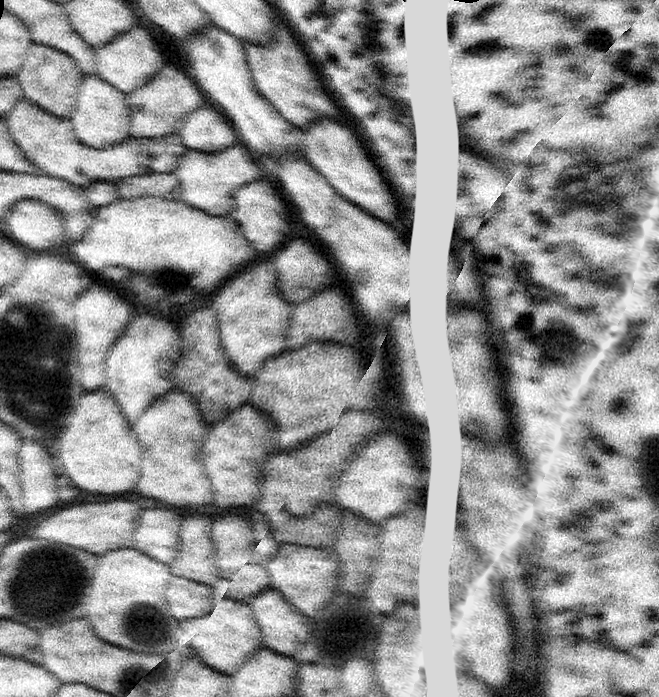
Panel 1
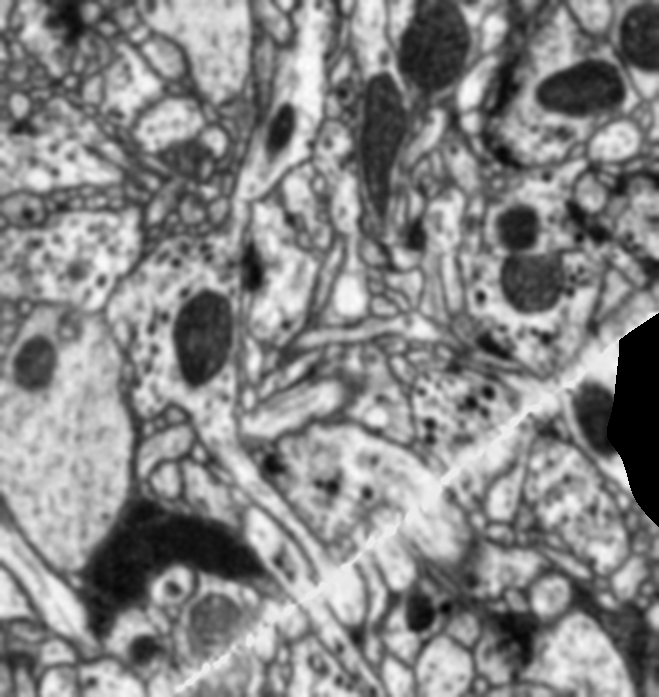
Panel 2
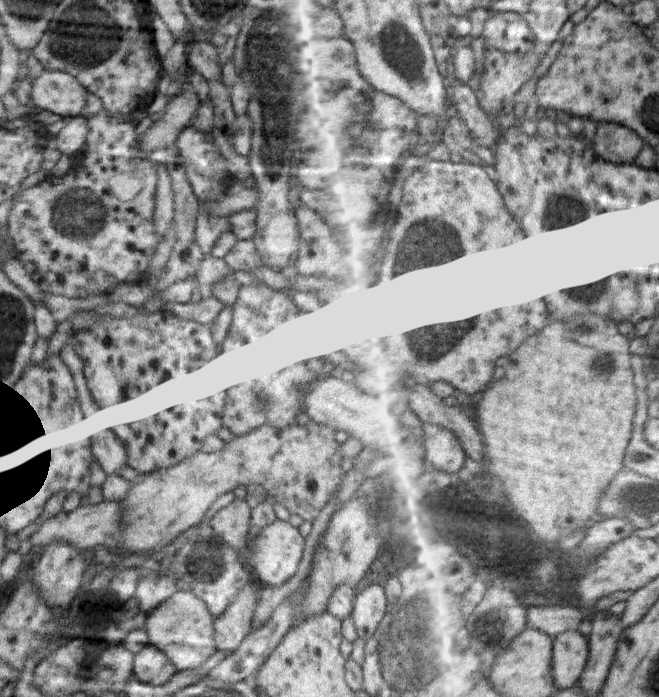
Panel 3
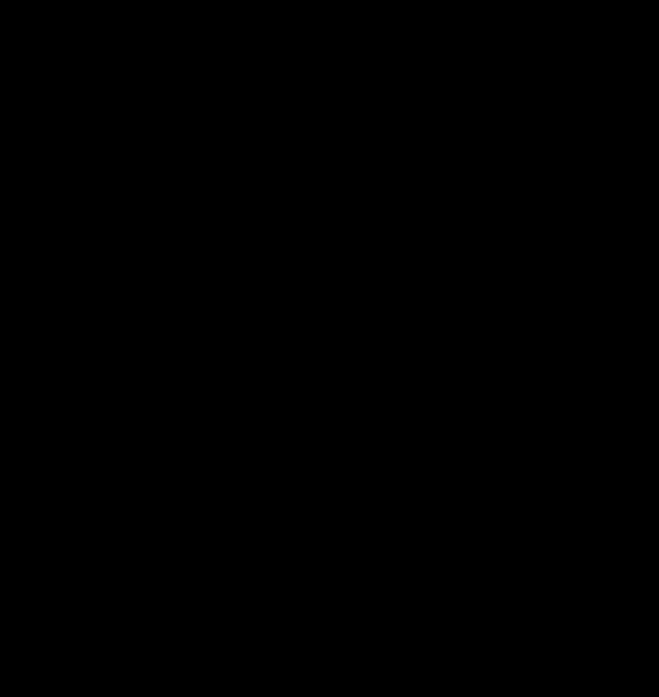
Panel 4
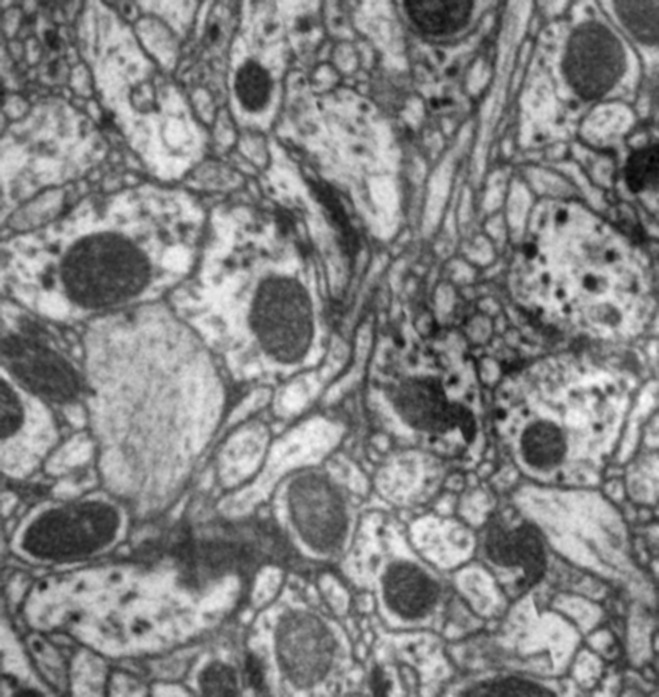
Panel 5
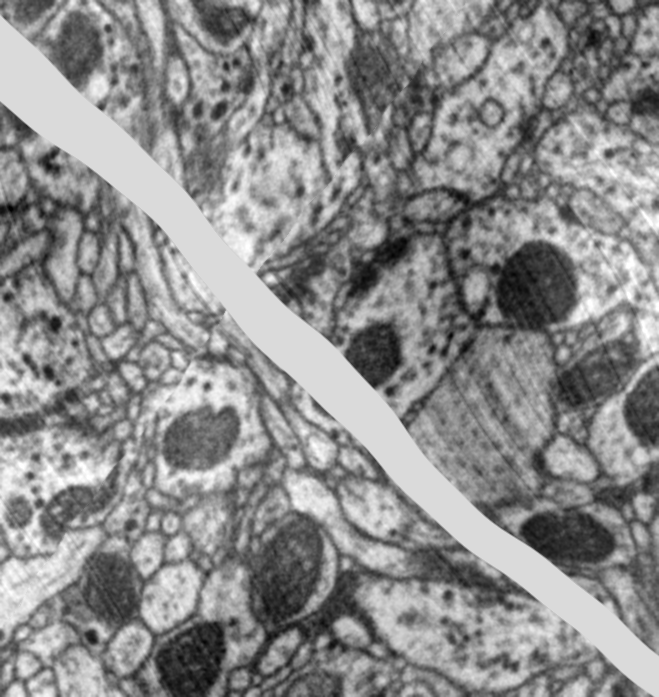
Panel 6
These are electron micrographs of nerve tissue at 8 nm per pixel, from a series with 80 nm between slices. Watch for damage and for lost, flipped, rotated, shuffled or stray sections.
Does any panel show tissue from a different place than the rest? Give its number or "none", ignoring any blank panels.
1

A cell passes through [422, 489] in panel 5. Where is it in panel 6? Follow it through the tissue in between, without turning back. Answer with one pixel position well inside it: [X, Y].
[211, 524]

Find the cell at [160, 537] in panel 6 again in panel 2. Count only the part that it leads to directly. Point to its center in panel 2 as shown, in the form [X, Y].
[395, 564]

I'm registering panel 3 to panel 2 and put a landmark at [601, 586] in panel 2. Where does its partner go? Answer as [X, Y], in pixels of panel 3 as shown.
[17, 542]

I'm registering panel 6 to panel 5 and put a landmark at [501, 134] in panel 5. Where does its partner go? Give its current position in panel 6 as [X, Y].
[102, 193]

